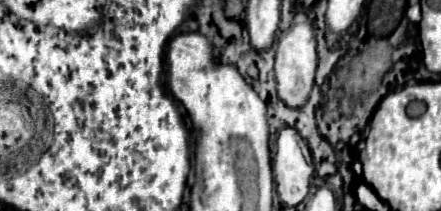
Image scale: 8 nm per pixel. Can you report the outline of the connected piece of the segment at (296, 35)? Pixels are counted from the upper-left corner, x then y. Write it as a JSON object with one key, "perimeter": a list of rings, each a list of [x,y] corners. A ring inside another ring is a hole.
{"perimeter":[[[310,21],[294,23],[288,31],[284,31],[278,49],[276,49],[276,65],[274,65],[274,75],[276,75],[276,89],[278,89],[278,99],[288,105],[290,109],[300,109],[306,105],[310,91],[314,87],[314,73],[316,73],[316,35],[312,31]]]}

